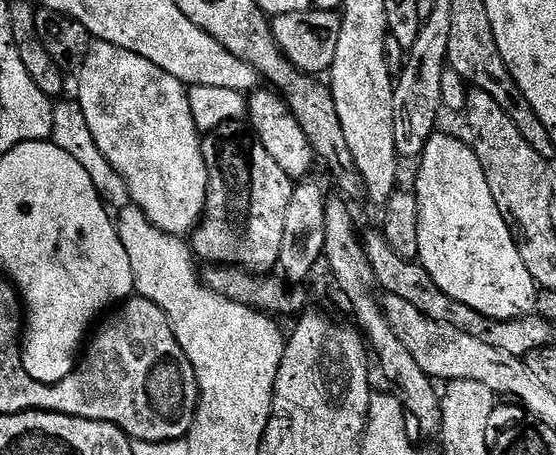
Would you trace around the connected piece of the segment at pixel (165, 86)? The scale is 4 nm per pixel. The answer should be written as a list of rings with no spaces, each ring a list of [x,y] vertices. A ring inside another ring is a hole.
[[[103,41],[91,44],[90,54],[86,56],[77,77],[76,102],[83,109],[88,130],[100,154],[123,177],[131,202],[141,207],[160,231],[175,235],[193,234],[202,219],[202,212],[206,210],[208,167],[202,154],[202,137],[189,106],[187,86],[168,75],[168,71],[160,71],[156,63],[148,63],[144,55],[124,51],[124,47]]]

